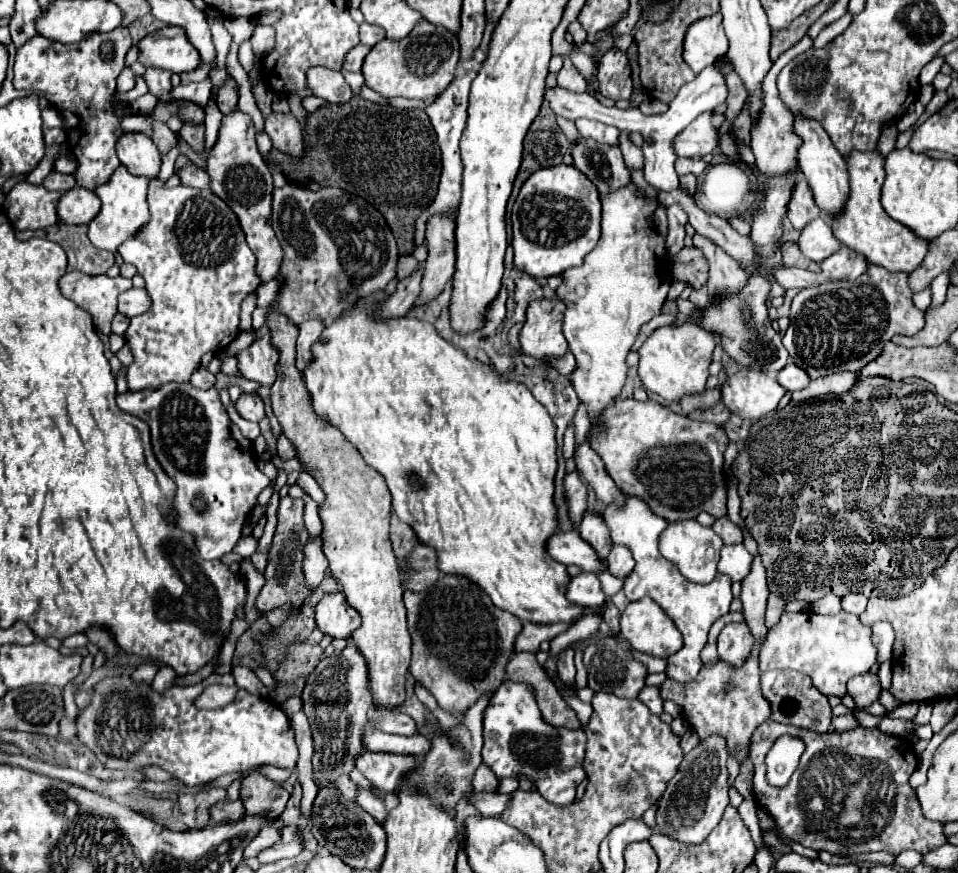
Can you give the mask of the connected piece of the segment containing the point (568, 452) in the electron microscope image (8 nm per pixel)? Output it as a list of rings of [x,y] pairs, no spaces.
[[[571,422],[564,433],[563,439],[563,457],[568,461],[569,458],[573,457],[574,454],[574,445],[575,445],[575,438],[574,438],[574,424]]]

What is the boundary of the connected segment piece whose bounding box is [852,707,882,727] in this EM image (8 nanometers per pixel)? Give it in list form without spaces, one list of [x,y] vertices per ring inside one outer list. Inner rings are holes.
[[[858,707],[852,709],[852,715],[856,717],[856,721],[858,721],[860,727],[876,727],[876,725],[880,723],[880,719],[882,719],[882,717],[874,717],[874,715],[870,715],[868,711],[858,711]]]

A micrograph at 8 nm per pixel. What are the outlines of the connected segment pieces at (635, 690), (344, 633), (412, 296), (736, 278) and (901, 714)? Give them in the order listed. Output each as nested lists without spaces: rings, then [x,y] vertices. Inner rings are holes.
[[[604,635],[588,643],[588,647],[584,649],[584,667],[588,671],[588,687],[592,687],[594,691],[608,691],[616,693],[616,697],[636,699],[640,689],[644,687],[646,667],[632,657],[628,641],[616,639],[614,635]]]
[[[332,593],[316,605],[316,627],[332,639],[348,639],[360,627],[360,617],[342,593]]]
[[[418,263],[416,271],[412,275],[408,275],[406,279],[402,279],[398,283],[398,289],[384,301],[382,305],[382,315],[384,317],[404,317],[410,309],[410,305],[414,305],[414,301],[420,295],[420,281],[424,275],[424,263]]]
[[[696,233],[694,247],[702,249],[702,253],[710,263],[710,279],[708,279],[710,297],[722,295],[726,291],[736,291],[746,283],[746,273],[742,273],[738,263],[728,253],[722,253],[722,249],[708,237]]]
[[[907,703],[902,704],[894,711],[883,715],[882,717],[901,718],[905,720],[911,720],[915,717],[918,710],[918,703]]]

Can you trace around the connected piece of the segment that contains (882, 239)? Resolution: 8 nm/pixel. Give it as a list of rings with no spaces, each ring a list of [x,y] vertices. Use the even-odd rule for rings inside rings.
[[[852,151],[846,157],[848,167],[848,181],[850,181],[850,193],[844,203],[842,213],[838,213],[832,221],[832,231],[838,237],[840,243],[846,247],[860,251],[870,263],[880,265],[888,271],[908,271],[912,273],[926,255],[928,243],[918,241],[914,233],[906,233],[902,225],[894,225],[890,217],[886,217],[886,211],[880,205],[880,187],[884,183],[884,157],[876,151]]]

